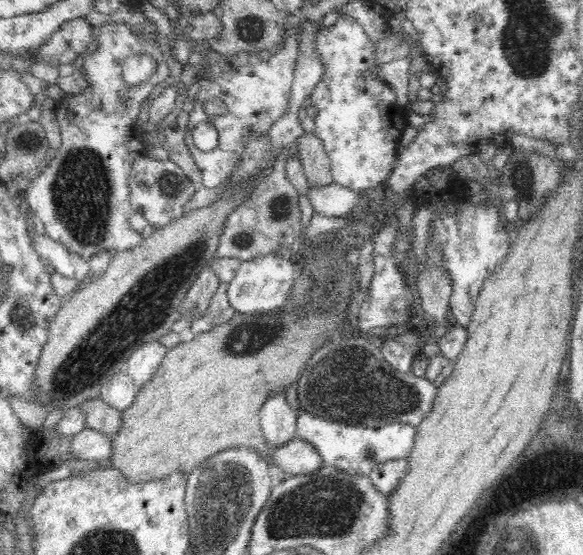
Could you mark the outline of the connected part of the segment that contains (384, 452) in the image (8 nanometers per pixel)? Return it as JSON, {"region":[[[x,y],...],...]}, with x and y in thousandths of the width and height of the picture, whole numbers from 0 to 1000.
{"region":[[[516,735],[508,753],[508,789],[521,791],[545,809],[556,841],[575,841],[595,854],[621,859],[633,858],[652,832],[700,825],[714,786],[714,769],[696,762],[679,760],[638,771],[607,768],[545,753]]]}

